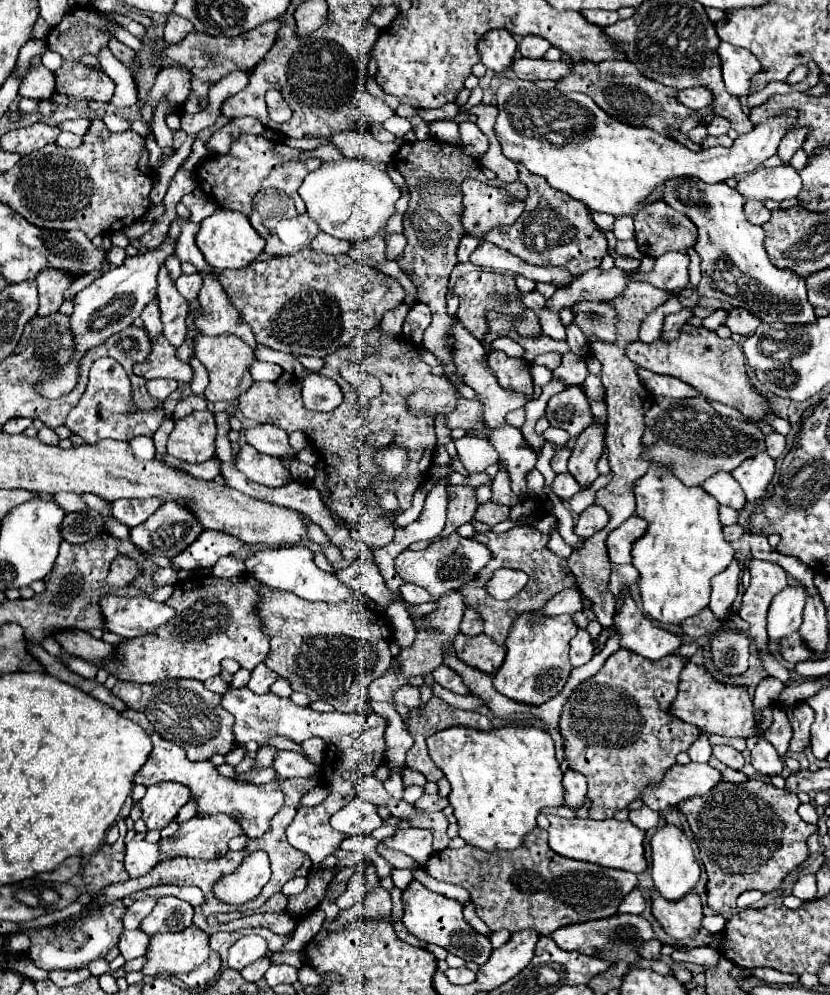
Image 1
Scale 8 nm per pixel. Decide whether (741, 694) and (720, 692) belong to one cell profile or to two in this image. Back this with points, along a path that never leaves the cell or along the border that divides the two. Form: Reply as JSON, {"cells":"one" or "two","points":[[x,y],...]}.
{"cells":"one","points":[[731,691]]}

